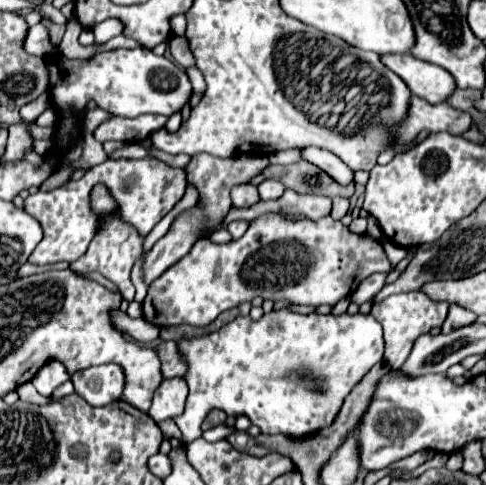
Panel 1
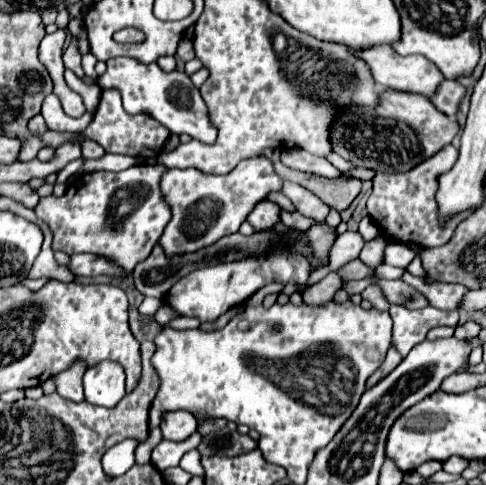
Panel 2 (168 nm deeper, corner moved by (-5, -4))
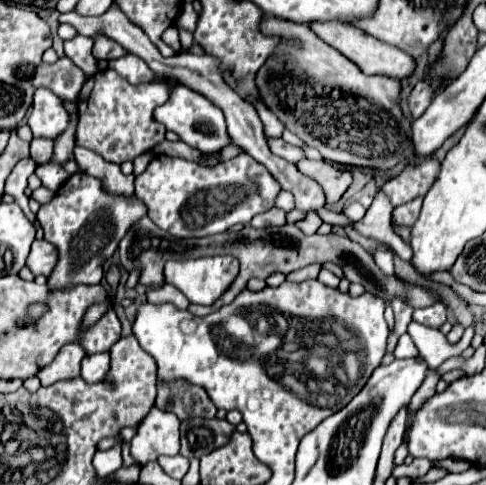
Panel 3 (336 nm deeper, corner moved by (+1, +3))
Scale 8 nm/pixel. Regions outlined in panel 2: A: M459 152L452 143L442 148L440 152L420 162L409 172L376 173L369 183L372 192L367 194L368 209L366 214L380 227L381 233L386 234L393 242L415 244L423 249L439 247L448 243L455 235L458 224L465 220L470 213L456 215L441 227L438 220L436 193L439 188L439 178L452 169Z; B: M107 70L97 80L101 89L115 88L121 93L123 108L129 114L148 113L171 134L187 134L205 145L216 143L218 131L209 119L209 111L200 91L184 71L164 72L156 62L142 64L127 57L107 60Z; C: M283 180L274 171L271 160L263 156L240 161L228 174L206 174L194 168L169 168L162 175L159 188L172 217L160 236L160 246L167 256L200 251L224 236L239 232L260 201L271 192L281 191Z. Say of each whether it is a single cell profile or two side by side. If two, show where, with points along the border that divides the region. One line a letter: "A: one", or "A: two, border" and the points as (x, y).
A: one
B: one
C: one

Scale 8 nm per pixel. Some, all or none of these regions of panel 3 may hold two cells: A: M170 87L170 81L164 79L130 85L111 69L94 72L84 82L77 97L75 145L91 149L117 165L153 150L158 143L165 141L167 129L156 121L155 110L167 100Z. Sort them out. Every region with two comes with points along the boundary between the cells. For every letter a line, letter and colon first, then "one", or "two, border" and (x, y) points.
A: one

